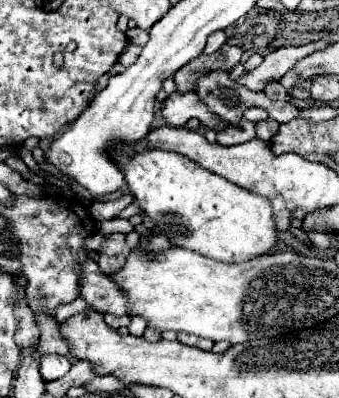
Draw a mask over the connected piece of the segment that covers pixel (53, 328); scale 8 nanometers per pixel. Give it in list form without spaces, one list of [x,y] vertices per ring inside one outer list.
[[[39,314],[39,316],[37,316],[37,322],[39,322],[41,330],[43,330],[43,334],[41,334],[43,342],[39,344],[39,352],[61,352],[61,354],[69,356],[71,362],[77,362],[77,358],[71,356],[69,344],[67,344],[67,340],[61,336],[55,318],[51,318],[51,316],[47,316],[47,314]]]

